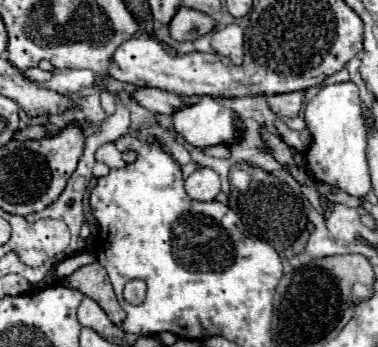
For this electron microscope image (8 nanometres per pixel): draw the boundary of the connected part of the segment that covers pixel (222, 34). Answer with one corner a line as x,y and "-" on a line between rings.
232,23
224,29
216,29
212,35
212,47
216,53
228,57
234,65
242,63
244,57
244,33
242,27

